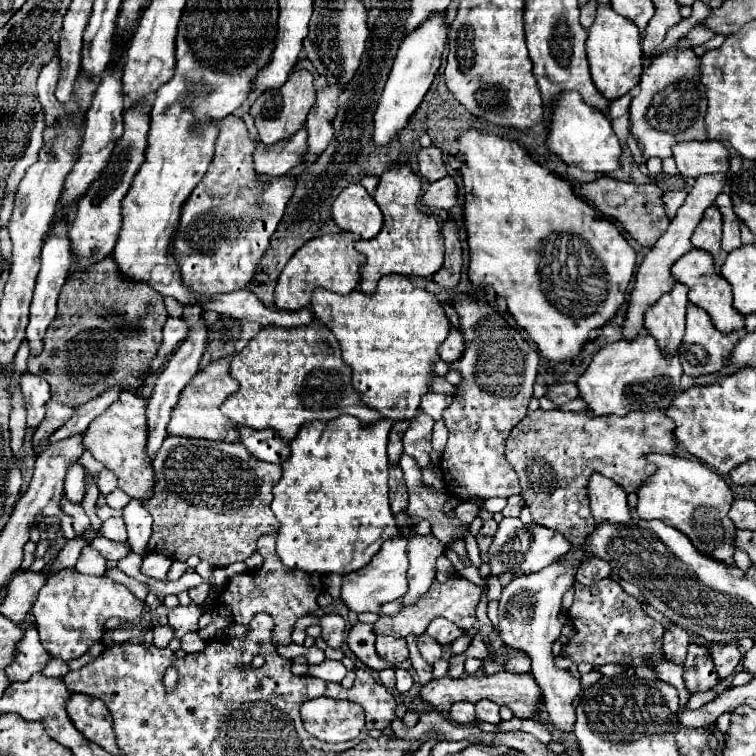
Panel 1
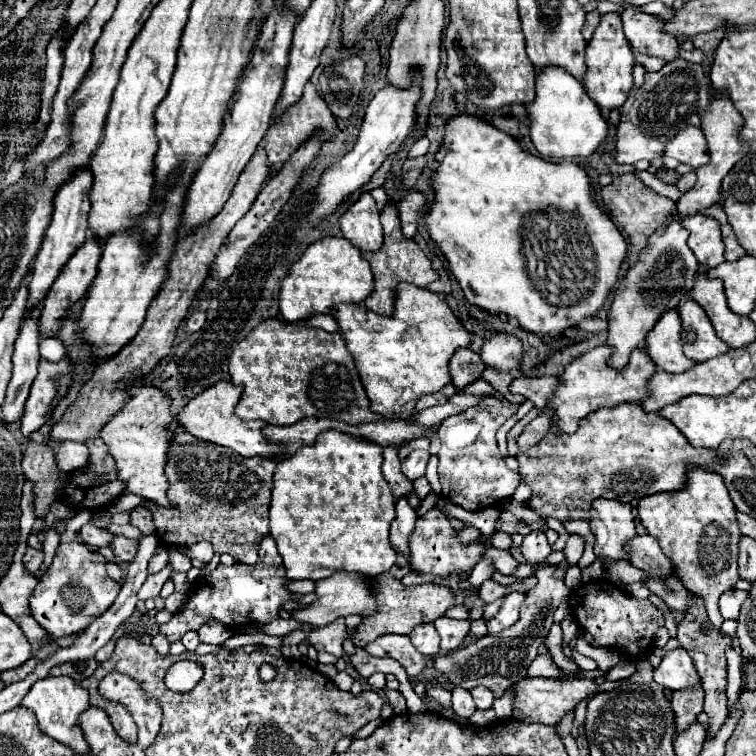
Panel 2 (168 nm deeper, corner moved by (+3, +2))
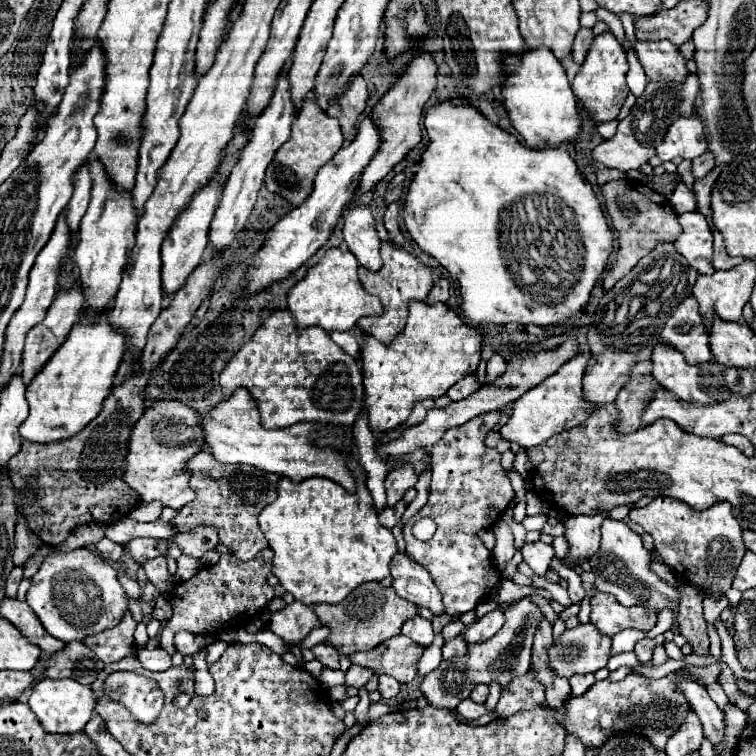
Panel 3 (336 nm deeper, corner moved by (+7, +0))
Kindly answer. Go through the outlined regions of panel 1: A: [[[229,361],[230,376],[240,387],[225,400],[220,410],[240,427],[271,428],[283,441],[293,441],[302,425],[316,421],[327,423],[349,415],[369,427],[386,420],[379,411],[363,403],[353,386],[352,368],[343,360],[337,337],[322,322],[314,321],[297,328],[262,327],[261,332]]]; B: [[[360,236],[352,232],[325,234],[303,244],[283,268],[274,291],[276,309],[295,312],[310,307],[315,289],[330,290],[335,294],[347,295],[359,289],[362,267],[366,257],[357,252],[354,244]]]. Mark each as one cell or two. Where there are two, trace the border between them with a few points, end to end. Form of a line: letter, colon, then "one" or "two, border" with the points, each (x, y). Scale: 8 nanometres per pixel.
A: one
B: one

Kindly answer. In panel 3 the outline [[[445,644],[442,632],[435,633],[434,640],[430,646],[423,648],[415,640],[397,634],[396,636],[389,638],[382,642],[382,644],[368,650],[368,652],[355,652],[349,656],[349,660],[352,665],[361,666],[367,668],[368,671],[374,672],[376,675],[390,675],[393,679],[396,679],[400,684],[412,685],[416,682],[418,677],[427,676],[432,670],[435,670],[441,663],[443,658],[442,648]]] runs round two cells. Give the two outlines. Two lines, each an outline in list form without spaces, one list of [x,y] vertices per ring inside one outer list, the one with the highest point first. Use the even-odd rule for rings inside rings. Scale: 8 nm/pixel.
[[[440,631],[438,634],[435,633],[432,644],[424,649],[422,657],[420,657],[418,664],[416,664],[418,677],[422,678],[427,676],[442,663],[442,660],[444,659],[442,655],[444,644],[445,640],[443,639],[442,632]]]
[[[397,634],[368,652],[351,654],[349,660],[352,665],[367,668],[376,675],[390,675],[400,684],[410,686],[418,678],[416,664],[424,649],[408,636]]]

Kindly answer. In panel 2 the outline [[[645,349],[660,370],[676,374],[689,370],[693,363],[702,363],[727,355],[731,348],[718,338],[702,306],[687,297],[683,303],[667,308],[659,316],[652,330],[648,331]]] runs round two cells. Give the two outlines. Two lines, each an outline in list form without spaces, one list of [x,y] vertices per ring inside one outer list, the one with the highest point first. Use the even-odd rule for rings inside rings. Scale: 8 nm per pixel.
[[[689,297],[677,306],[682,319],[681,342],[683,353],[693,363],[702,363],[727,355],[730,346],[716,335],[714,326],[700,304]]]
[[[670,307],[659,316],[645,339],[646,353],[654,365],[669,373],[682,373],[693,365],[683,353],[681,342],[682,319],[677,307]]]

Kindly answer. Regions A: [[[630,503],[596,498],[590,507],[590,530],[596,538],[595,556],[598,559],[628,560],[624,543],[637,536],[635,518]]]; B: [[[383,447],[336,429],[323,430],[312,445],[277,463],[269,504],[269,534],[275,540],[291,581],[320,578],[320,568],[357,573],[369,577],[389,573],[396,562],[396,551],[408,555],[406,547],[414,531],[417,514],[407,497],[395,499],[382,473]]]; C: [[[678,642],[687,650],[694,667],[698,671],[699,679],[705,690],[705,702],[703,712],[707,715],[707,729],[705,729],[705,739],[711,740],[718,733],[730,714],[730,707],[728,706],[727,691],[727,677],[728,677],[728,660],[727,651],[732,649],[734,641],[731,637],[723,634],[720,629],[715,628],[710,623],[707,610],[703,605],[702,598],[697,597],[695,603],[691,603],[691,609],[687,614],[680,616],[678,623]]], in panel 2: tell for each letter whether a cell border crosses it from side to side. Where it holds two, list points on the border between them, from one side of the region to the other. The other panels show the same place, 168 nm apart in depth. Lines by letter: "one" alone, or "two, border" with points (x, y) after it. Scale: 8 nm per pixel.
A: one
B: two, border (395, 499), (395, 515), (389, 525), (388, 536), (389, 542), (395, 551)
C: one

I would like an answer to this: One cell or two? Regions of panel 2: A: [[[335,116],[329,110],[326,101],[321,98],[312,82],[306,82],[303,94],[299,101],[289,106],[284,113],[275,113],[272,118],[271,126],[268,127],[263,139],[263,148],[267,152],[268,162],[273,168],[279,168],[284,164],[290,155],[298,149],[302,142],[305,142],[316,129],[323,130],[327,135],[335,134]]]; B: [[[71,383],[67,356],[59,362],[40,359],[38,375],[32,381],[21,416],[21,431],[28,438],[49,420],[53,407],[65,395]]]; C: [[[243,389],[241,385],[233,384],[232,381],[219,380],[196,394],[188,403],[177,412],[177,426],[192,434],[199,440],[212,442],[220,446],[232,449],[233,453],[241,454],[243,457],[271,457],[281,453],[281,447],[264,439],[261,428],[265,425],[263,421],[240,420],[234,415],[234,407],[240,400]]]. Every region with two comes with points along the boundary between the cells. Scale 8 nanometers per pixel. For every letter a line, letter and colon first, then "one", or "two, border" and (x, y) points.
A: one
B: one
C: one

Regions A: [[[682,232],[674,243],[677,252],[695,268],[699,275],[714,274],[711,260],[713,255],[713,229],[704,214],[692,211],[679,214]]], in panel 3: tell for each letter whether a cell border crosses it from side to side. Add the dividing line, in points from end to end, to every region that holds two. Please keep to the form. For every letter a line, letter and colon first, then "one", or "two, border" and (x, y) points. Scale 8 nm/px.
A: one

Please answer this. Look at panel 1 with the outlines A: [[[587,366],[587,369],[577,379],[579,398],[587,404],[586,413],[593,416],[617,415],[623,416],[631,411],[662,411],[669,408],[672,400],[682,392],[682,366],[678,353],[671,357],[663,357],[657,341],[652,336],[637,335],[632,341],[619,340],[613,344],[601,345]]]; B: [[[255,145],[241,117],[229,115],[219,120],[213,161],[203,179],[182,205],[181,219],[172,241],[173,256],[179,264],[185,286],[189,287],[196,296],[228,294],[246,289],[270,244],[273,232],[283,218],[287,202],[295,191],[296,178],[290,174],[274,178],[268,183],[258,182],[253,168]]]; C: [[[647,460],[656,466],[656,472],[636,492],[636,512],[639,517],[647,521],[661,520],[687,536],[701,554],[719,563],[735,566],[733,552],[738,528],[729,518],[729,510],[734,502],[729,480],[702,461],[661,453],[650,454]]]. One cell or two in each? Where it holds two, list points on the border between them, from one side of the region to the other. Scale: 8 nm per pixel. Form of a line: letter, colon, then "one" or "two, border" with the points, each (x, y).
A: one
B: one
C: one

